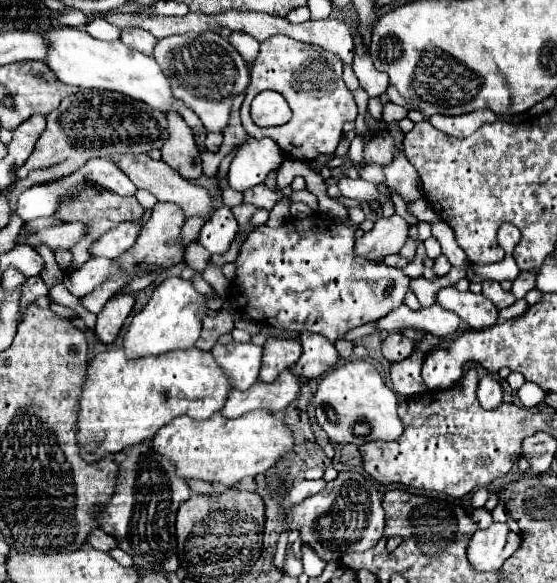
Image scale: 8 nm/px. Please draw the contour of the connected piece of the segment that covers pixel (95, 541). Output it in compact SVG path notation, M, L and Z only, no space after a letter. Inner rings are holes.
M101 528L91 530L91 534L87 536L87 542L85 544L91 546L91 548L95 548L95 550L103 550L103 552L107 552L107 550L111 550L111 548L117 546L115 538L109 536L109 534L105 534Z

